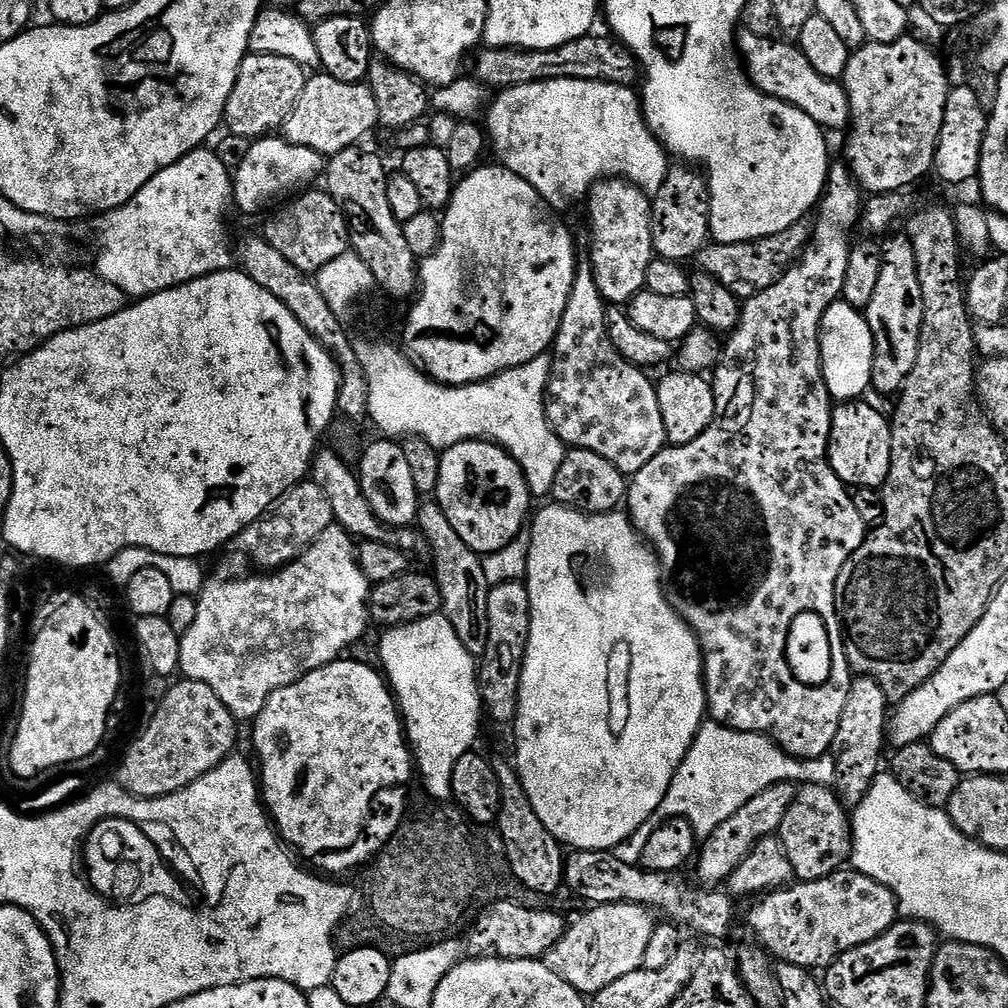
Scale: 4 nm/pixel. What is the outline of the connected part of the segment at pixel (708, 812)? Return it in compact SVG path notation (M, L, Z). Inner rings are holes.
M706 720L696 732L691 748L679 764L653 819L658 822L689 820L697 839L705 840L746 802L775 783L815 783L818 778L816 767L815 760L795 760L788 756L768 736L736 731L716 721Z

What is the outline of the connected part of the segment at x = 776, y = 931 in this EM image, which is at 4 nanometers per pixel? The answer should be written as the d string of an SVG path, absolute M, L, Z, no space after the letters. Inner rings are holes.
M837 870L831 872L821 880L806 880L793 883L791 886L781 889L780 909L776 912L776 904L773 897L765 897L760 906L748 916L748 924L752 932L757 936L761 945L767 946L775 955L780 954L786 963L796 970L827 969L842 954L846 954L856 946L870 942L878 938L884 931L890 930L892 924L898 920L898 905L896 896L882 882L870 878L866 874L855 870Z

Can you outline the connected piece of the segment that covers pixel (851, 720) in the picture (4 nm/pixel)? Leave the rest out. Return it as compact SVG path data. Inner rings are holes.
M869 676L853 679L846 698L846 710L838 722L838 734L832 744L831 759L836 759L834 791L845 809L855 810L863 802L870 786L881 775L880 759L884 756L886 729L890 724L890 702L885 699L882 686Z

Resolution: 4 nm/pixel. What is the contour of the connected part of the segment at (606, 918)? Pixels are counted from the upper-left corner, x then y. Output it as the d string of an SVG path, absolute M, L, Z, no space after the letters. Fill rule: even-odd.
M628 901L595 905L589 909L573 927L565 931L563 938L546 954L546 962L553 972L556 972L568 985L574 986L583 996L593 996L599 993L611 982L616 982L622 977L635 975L636 970L643 967L648 944L658 925L654 919L655 913L647 906L634 904Z

